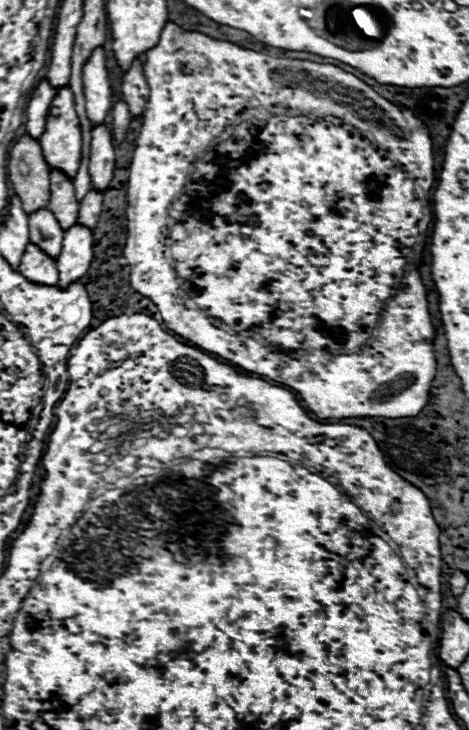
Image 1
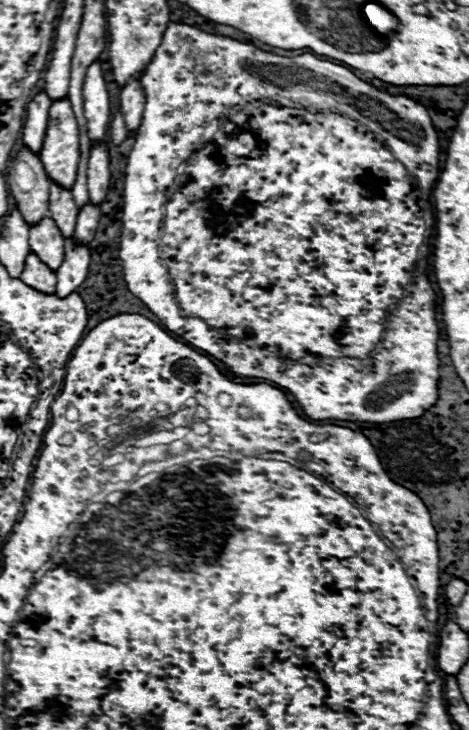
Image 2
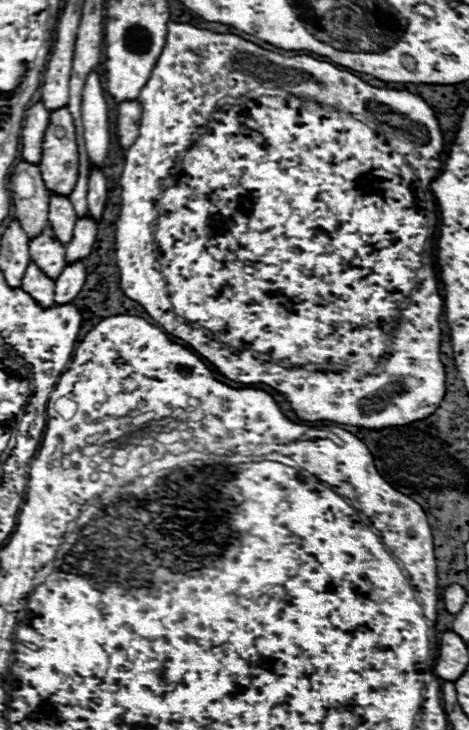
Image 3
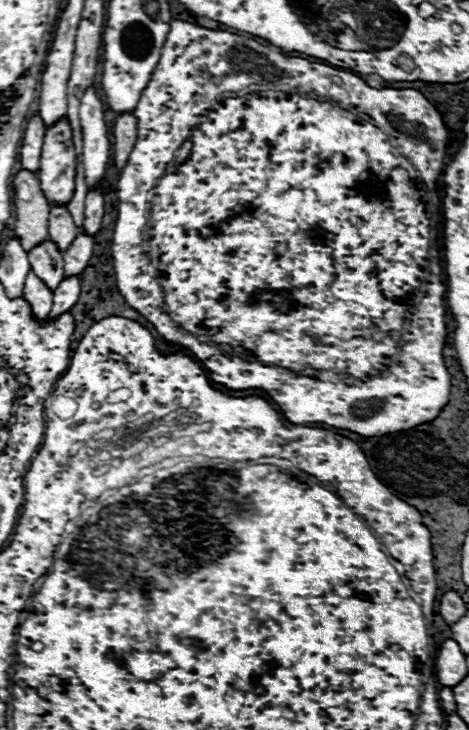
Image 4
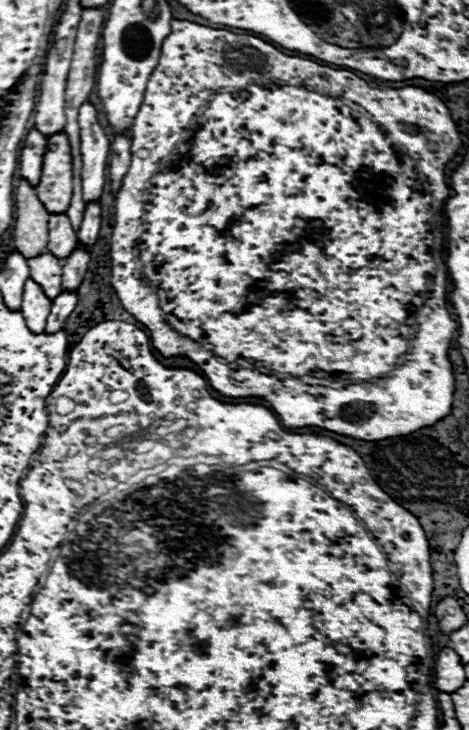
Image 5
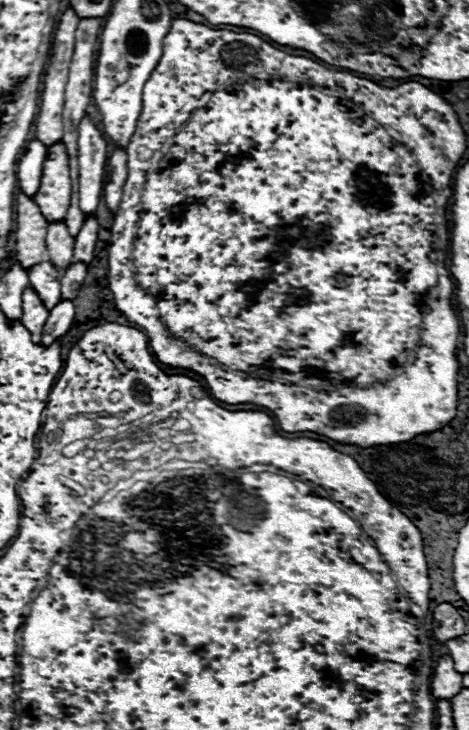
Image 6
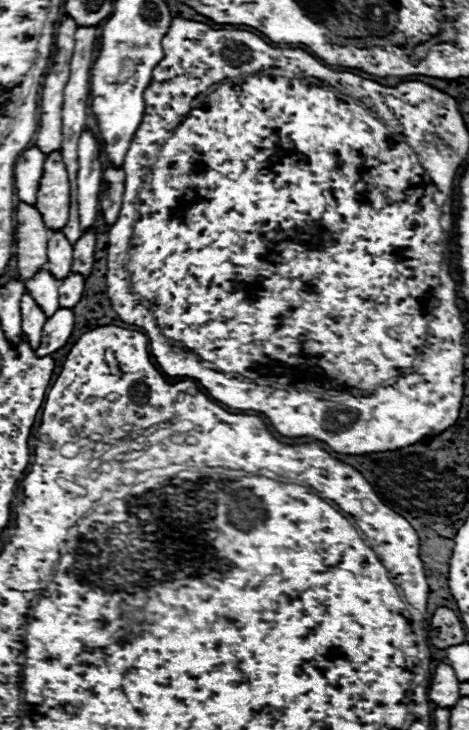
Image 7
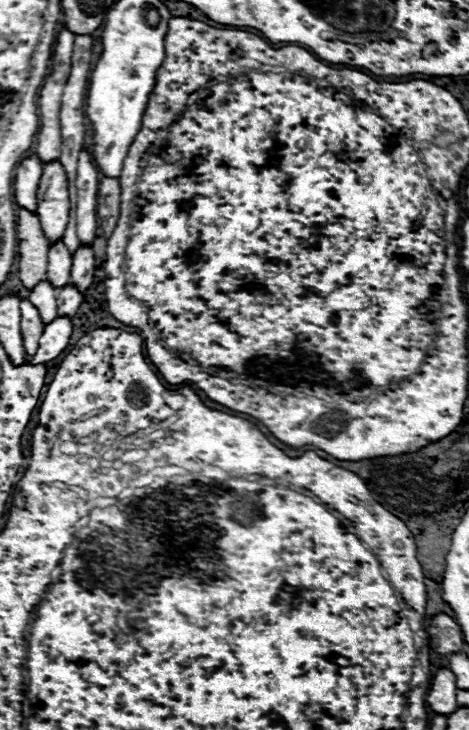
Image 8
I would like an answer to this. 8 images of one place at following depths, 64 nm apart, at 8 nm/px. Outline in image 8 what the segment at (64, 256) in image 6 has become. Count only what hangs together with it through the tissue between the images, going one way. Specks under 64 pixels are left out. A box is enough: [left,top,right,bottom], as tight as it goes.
[48,240,72,288]

